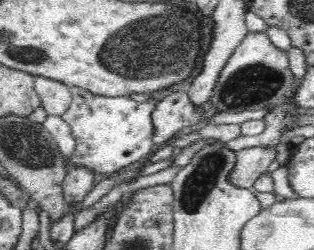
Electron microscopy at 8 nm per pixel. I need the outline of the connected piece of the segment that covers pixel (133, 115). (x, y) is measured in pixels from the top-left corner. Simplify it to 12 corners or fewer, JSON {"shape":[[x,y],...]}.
{"shape":[[76,86],[69,163],[105,177],[154,152],[154,101]]}

